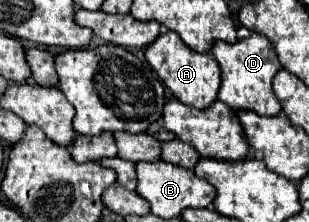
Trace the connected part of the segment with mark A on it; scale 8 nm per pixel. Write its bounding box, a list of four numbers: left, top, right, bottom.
[145,31,221,109]

